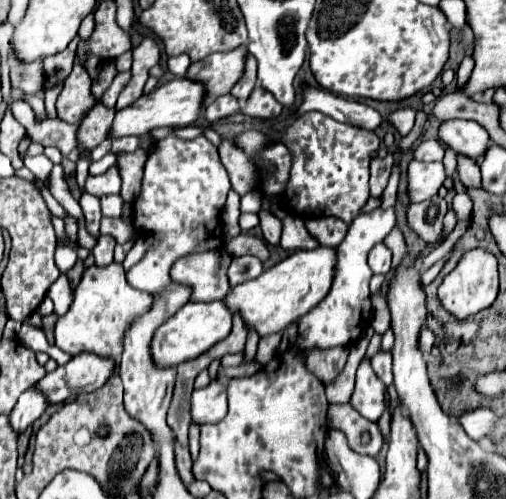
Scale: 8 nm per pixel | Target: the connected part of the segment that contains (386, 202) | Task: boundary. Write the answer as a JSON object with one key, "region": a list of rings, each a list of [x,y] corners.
{"region":[[[395,164],[392,168],[387,187],[385,188],[383,195],[381,195],[381,209],[387,209],[395,205],[400,174],[399,165]]]}

